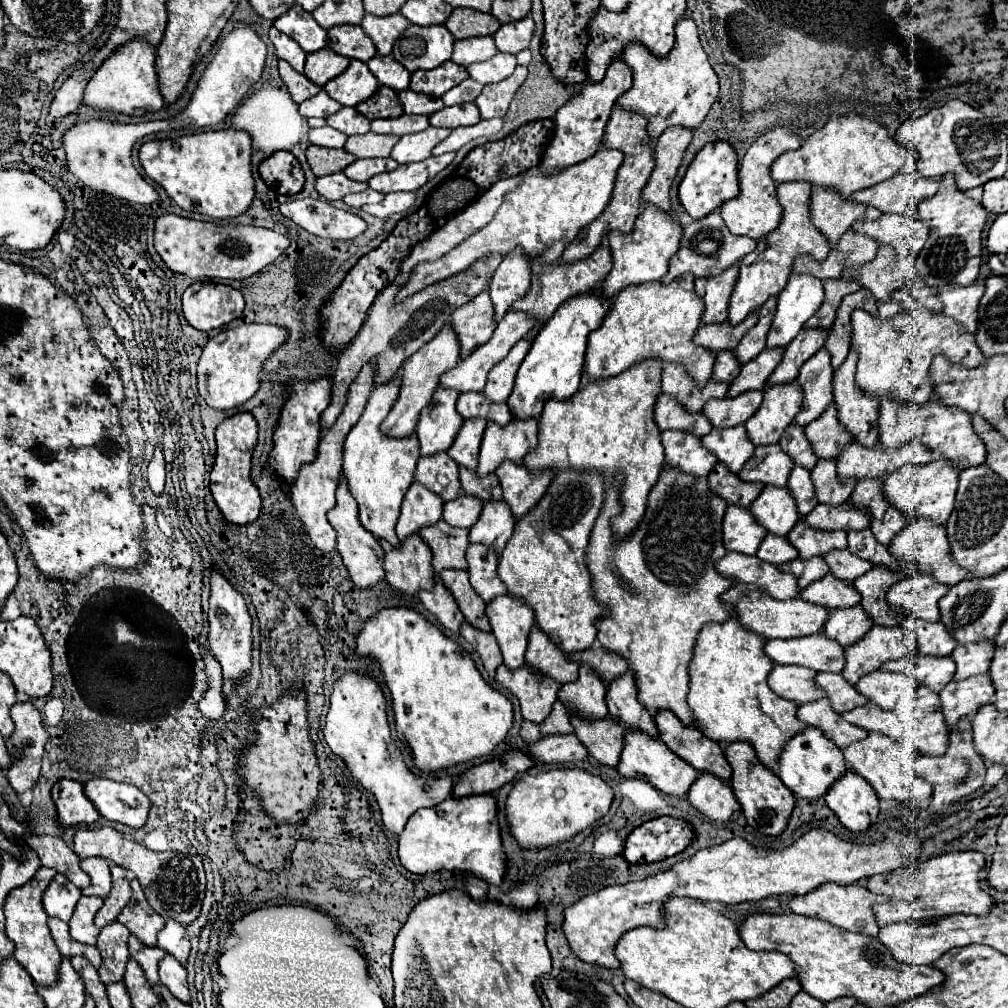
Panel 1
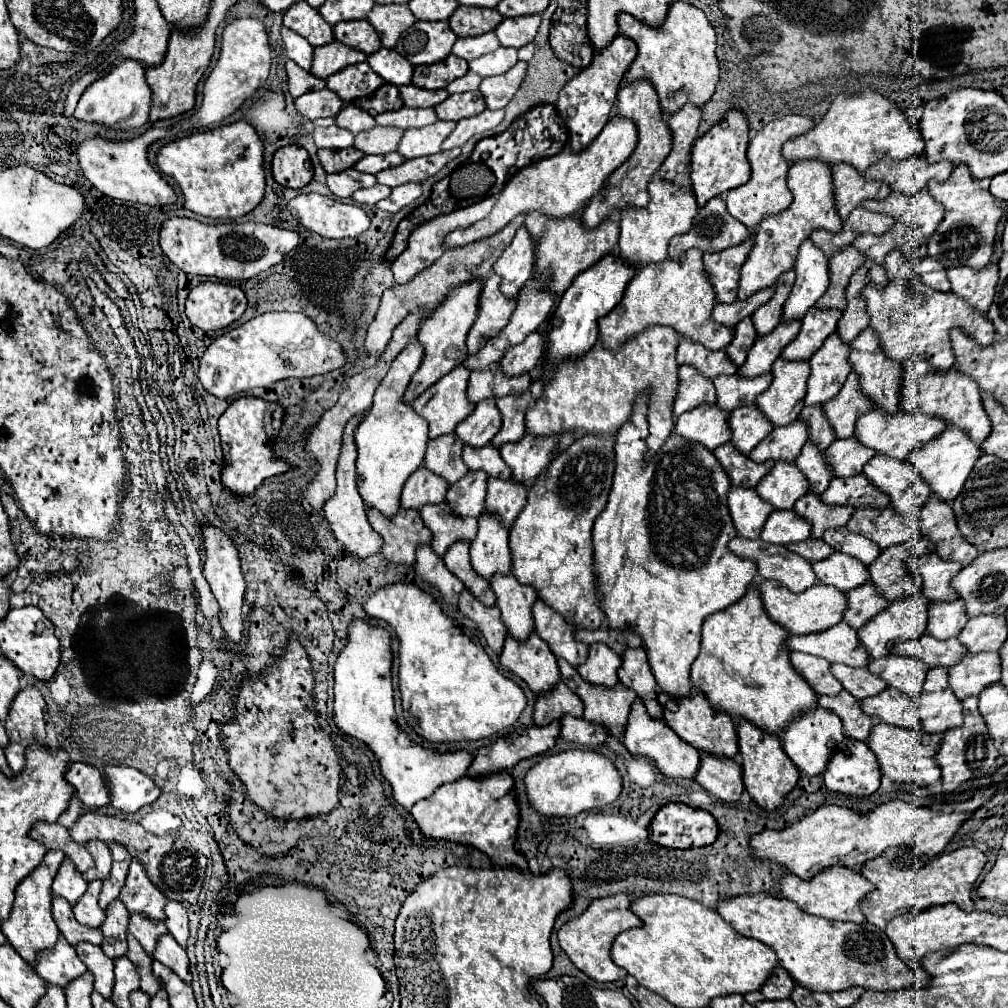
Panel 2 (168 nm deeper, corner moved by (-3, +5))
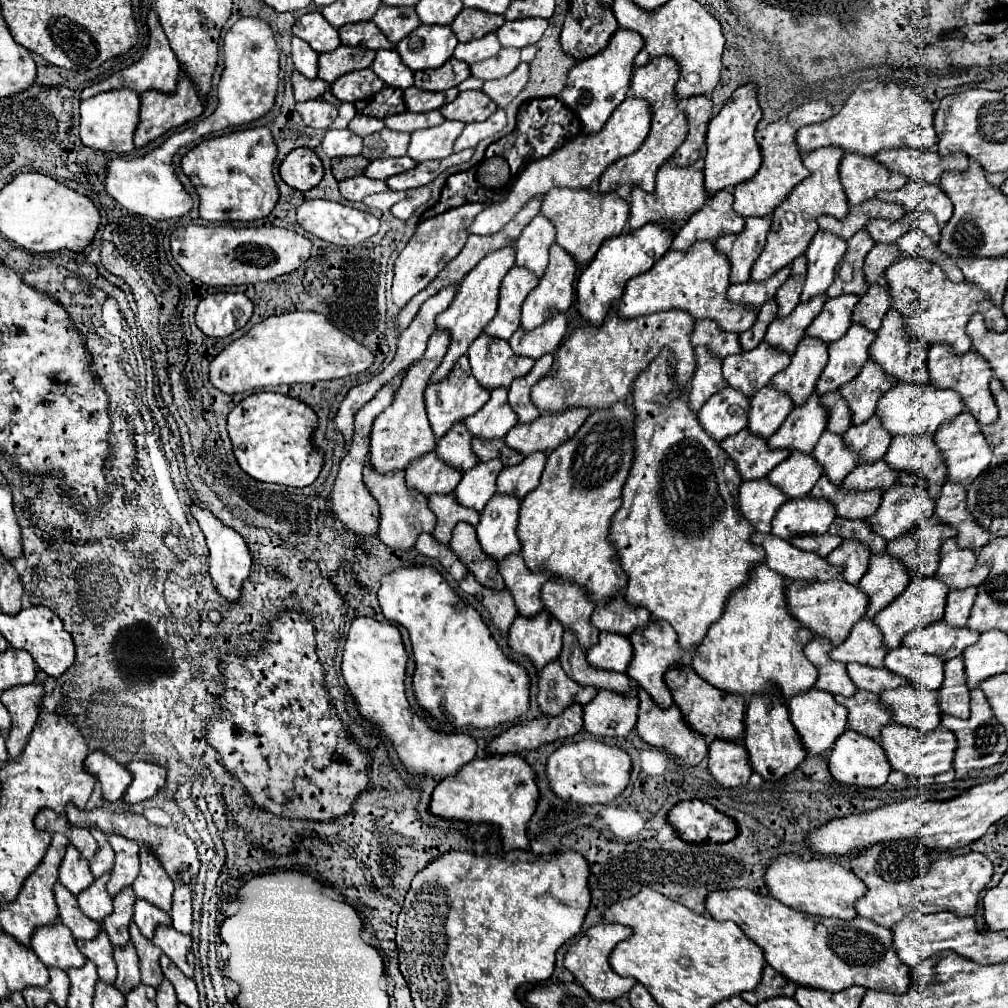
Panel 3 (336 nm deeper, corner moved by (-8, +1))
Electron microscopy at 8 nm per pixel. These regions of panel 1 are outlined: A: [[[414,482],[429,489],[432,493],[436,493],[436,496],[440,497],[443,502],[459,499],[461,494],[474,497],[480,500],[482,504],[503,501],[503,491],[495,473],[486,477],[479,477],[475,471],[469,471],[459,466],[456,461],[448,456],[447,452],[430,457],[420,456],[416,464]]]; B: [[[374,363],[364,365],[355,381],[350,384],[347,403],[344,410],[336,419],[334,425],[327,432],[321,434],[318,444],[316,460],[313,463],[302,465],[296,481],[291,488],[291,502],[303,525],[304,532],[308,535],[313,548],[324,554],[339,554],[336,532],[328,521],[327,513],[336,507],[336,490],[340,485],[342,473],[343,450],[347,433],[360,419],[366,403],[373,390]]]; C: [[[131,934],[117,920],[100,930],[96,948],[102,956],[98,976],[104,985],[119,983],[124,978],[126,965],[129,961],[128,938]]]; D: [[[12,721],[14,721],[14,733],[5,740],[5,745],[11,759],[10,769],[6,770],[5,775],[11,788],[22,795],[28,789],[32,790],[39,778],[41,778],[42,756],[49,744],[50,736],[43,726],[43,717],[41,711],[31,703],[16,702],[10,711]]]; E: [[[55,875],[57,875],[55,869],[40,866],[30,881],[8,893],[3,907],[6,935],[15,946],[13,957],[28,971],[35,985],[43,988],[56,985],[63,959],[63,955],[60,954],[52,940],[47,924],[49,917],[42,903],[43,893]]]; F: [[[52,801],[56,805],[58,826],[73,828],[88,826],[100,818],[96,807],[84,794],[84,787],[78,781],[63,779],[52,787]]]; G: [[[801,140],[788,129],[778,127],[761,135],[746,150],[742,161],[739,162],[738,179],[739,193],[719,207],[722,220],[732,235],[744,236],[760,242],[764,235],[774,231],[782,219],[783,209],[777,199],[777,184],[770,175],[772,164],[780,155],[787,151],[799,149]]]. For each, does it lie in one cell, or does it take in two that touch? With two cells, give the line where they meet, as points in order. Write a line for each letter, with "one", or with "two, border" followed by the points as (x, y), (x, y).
A: two, border (459, 466), (458, 480), (463, 493)
B: one
C: one
D: one
E: one
F: one
G: one

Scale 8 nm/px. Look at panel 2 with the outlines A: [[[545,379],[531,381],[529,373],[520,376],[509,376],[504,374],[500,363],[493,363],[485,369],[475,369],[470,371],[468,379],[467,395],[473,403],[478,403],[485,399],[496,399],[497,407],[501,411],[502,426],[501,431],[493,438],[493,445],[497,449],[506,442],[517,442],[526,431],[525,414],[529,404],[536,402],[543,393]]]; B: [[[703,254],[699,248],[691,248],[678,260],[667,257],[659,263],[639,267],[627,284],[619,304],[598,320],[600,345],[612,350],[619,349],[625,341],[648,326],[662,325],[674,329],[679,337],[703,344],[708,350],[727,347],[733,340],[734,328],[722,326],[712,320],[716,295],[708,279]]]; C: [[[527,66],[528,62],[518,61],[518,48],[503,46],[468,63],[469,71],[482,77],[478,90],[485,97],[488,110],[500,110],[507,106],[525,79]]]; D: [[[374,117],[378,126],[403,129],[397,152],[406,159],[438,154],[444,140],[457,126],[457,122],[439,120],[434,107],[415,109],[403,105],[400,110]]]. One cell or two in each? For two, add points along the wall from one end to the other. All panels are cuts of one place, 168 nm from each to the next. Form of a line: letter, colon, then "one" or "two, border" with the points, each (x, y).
A: two, border (532, 381), (522, 392), (503, 395), (496, 399)
B: one
C: two, border (518, 61), (503, 73), (488, 75), (482, 78)
D: two, border (438, 120), (429, 125), (407, 128), (404, 131)

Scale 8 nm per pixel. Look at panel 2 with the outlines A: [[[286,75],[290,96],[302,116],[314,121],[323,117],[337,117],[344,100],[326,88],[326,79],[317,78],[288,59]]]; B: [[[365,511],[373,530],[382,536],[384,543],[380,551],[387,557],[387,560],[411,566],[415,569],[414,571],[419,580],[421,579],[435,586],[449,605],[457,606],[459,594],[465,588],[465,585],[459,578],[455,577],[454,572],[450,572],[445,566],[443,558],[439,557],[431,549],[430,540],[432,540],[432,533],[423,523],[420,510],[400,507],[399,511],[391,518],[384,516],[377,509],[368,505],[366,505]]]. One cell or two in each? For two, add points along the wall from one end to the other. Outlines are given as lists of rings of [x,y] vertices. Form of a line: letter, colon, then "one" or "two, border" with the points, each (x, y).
A: two, border (325, 87), (306, 91), (294, 99)
B: two, border (429, 543), (421, 542), (415, 548), (412, 565)

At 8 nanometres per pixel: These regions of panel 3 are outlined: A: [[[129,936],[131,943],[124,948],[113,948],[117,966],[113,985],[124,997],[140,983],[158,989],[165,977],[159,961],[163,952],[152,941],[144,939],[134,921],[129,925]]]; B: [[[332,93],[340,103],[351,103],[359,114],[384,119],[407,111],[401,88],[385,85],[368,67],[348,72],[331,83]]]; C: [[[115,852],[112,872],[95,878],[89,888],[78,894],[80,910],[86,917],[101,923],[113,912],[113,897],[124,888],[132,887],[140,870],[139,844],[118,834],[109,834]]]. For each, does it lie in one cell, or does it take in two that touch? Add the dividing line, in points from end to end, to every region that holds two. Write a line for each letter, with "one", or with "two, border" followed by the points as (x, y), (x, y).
A: two, border (132, 943), (138, 958), (141, 982)
B: two, border (384, 84), (378, 91), (358, 100), (354, 104)
C: two, border (110, 873), (106, 884), (106, 891), (112, 897)

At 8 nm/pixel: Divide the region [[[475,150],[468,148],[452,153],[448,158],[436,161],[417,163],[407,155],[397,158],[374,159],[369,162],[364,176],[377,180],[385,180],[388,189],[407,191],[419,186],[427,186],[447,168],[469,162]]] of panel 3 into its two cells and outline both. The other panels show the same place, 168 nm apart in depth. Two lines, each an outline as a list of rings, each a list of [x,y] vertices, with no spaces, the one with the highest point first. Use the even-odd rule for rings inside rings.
[[[468,148],[461,150],[461,152],[452,153],[448,158],[442,160],[417,163],[414,169],[387,178],[386,184],[388,189],[395,191],[407,191],[412,188],[419,188],[419,186],[427,186],[447,168],[462,164],[462,162],[469,162],[474,152],[474,148]]]
[[[407,155],[397,158],[374,159],[369,162],[364,176],[377,180],[387,180],[395,174],[401,174],[414,169],[417,162]]]

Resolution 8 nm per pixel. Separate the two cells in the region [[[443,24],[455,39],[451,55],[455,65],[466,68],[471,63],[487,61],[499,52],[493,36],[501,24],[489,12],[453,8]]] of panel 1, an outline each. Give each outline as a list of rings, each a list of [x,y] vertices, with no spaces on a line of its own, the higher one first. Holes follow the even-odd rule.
[[[453,8],[452,14],[443,24],[455,40],[494,36],[501,27],[500,21],[489,12],[467,8]]]
[[[493,36],[460,39],[455,40],[451,60],[466,68],[471,63],[487,61],[498,52]]]

